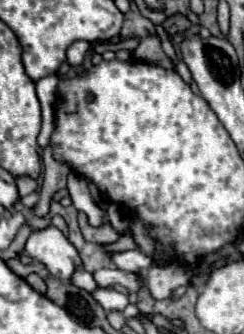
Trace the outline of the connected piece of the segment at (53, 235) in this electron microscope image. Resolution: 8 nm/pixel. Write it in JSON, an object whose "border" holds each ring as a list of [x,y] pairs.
{"border":[[[53,225],[31,231],[25,243],[25,253],[31,259],[43,263],[47,271],[57,279],[69,279],[71,273],[79,267],[77,249]]]}

